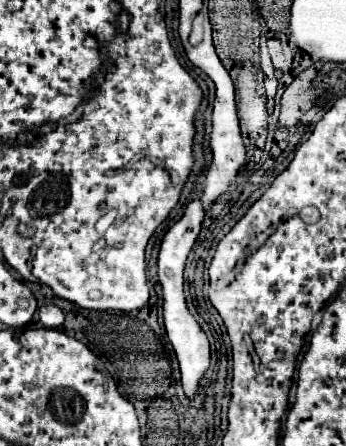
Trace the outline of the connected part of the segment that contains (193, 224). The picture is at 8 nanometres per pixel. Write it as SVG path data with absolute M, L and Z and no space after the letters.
M195 199L187 205L183 217L165 233L163 241L161 241L161 249L159 249L159 259L157 259L157 269L159 269L159 281L163 285L163 323L165 323L165 331L167 337L175 349L177 361L179 361L179 369L181 369L181 385L183 391L187 395L187 399L195 399L201 379L205 377L209 365L211 365L211 349L209 349L209 339L203 333L201 325L195 321L195 317L189 313L187 309L187 301L185 301L185 293L183 293L183 269L185 269L185 261L189 251L193 249L199 231L201 231L201 223L203 223L203 207L201 201Z

